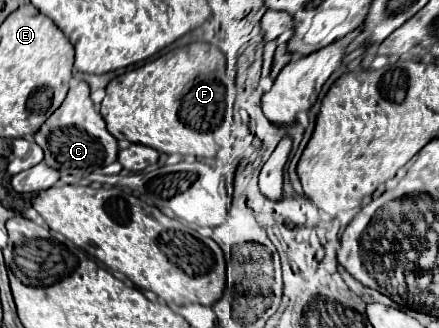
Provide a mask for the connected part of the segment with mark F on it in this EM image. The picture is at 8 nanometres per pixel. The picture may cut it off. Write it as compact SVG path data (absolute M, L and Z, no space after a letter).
M193 42L175 48L159 58L159 66L143 64L133 68L107 86L107 96L101 102L101 116L107 124L109 134L117 140L125 138L133 144L143 144L155 148L163 154L191 154L197 158L213 158L225 146L231 132L231 108L235 100L235 82L227 76L227 66L221 66L225 56L217 46L205 42Z

